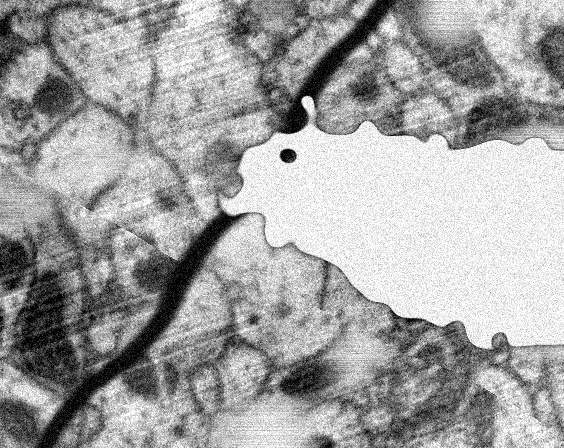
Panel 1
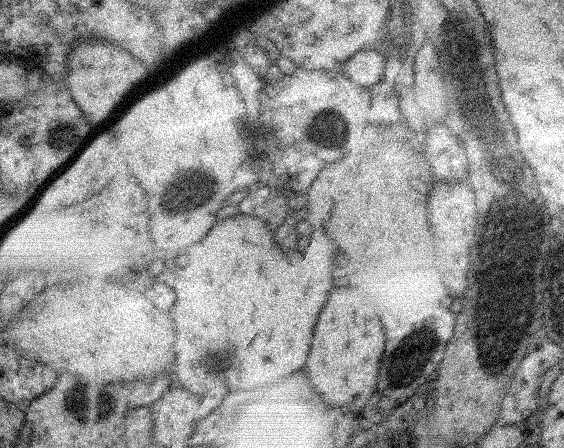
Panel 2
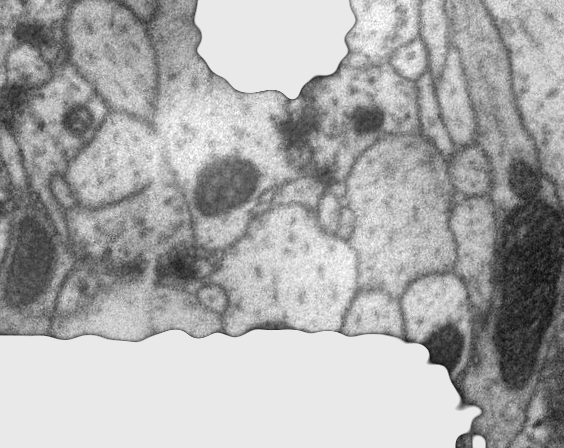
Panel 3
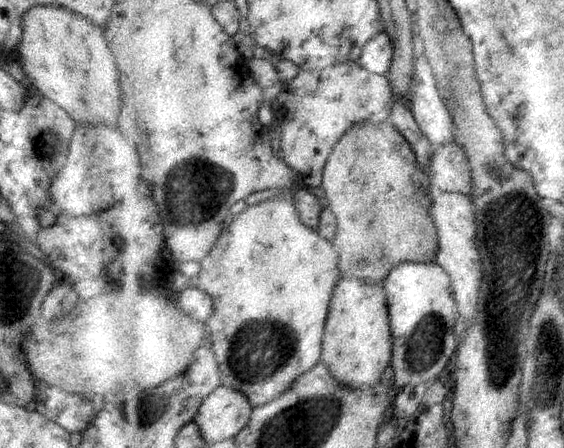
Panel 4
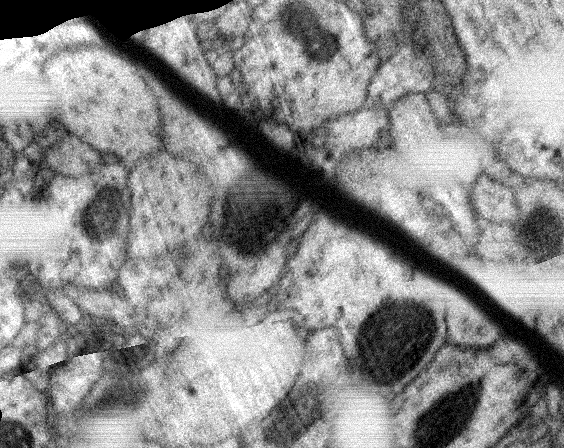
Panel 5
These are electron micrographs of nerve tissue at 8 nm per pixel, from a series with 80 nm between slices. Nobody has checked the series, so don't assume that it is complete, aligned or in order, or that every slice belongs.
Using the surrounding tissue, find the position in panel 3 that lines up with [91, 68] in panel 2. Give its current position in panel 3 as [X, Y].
[95, 39]

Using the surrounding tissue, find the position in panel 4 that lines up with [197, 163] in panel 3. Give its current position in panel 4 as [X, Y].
[168, 174]

